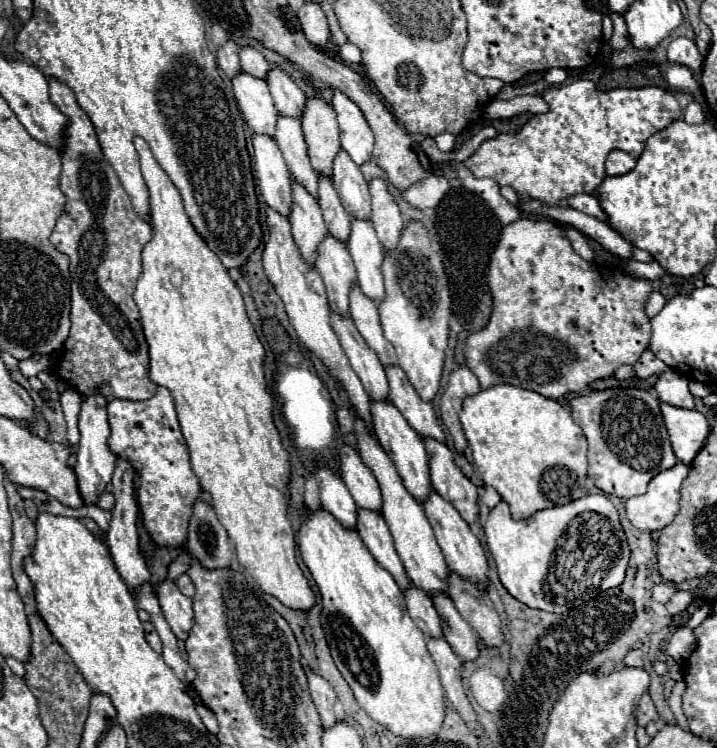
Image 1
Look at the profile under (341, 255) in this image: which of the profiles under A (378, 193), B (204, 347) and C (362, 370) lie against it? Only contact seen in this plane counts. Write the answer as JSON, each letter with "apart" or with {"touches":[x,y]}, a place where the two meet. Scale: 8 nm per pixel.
{"A":"apart","B":"apart","C":{"touches":[338,313]}}

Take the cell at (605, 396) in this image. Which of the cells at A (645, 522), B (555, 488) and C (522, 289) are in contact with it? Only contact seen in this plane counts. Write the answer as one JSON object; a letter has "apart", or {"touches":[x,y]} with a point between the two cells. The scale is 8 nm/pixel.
{"A":{"touches":[650,480]},"B":{"touches":[584,436]},"C":{"touches":[580,394]}}

